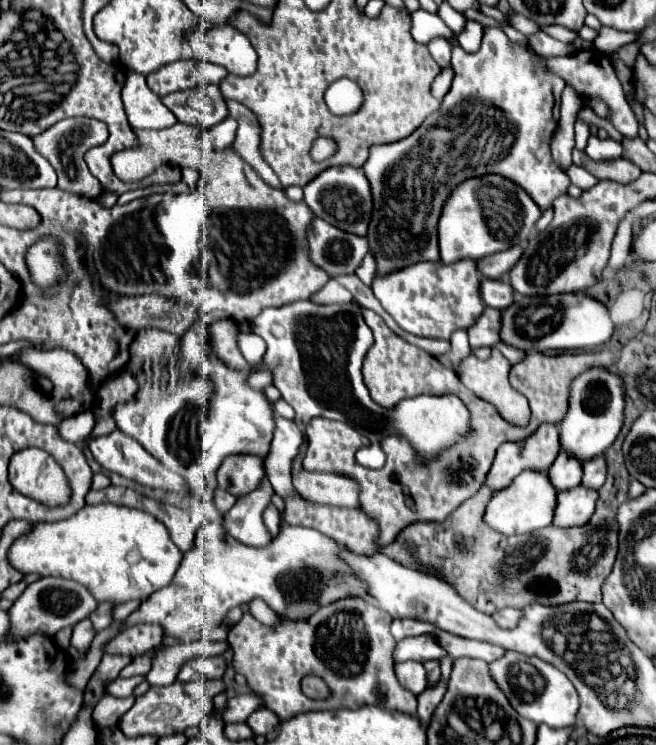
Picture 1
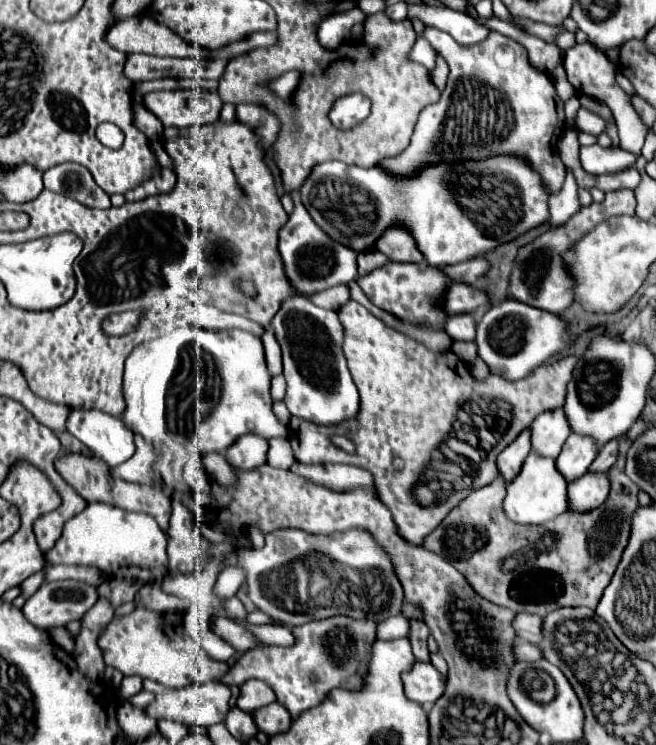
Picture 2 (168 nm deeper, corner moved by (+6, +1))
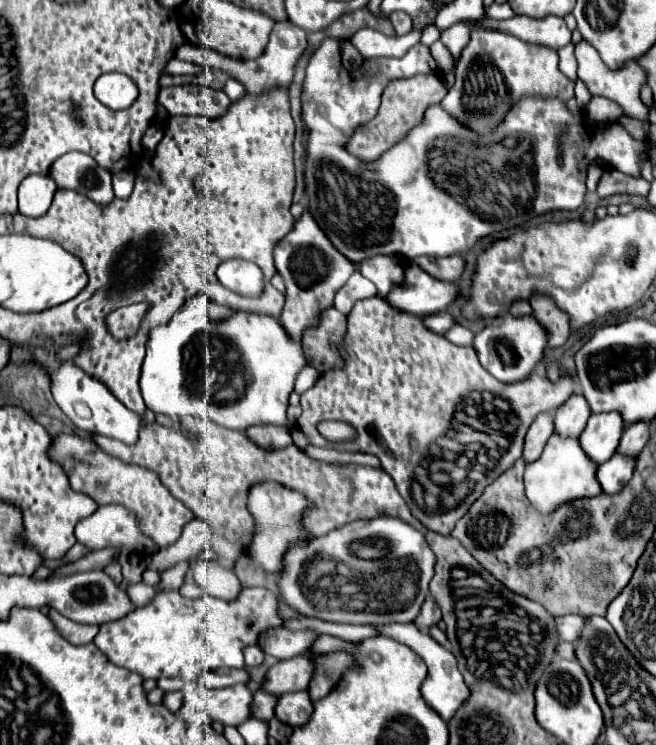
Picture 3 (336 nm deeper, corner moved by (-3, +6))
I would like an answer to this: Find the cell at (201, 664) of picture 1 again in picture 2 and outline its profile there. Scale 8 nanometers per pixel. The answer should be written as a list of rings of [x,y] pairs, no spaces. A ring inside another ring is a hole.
[[[136,608],[126,616],[116,616],[98,636],[98,648],[104,654],[104,662],[124,676],[140,676],[150,678],[166,688],[182,688],[192,682],[208,682],[228,672],[228,664],[212,660],[206,650],[192,638],[176,640],[176,644],[166,646],[166,630],[164,618],[160,612],[152,612],[146,608]]]

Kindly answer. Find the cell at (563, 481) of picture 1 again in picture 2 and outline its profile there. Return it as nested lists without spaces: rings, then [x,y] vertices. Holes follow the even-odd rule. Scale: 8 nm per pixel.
[[[570,434],[566,444],[562,446],[560,456],[556,458],[556,466],[558,470],[562,470],[564,478],[568,478],[568,482],[580,478],[582,474],[586,474],[586,470],[590,468],[590,464],[594,462],[598,454],[598,442],[592,440],[590,436],[580,436],[580,434]]]

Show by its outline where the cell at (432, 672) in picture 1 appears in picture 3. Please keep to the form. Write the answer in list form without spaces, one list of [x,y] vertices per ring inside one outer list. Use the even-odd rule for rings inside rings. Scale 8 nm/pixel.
[[[427,597],[425,605],[421,607],[421,613],[417,615],[417,621],[413,621],[413,623],[417,623],[417,629],[421,629],[421,633],[427,633],[429,627],[437,625],[439,621],[441,621],[441,611],[435,605],[435,601],[431,597]]]

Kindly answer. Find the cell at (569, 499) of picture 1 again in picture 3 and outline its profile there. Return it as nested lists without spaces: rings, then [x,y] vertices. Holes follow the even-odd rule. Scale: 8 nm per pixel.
[[[617,453],[609,461],[599,465],[597,481],[603,493],[619,493],[625,487],[625,483],[631,479],[633,469],[635,469],[635,459]]]

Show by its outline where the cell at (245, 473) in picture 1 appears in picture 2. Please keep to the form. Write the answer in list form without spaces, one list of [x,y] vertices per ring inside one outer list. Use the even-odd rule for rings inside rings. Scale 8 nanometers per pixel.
[[[244,434],[224,454],[226,462],[238,470],[252,470],[266,464],[268,440],[256,434]]]

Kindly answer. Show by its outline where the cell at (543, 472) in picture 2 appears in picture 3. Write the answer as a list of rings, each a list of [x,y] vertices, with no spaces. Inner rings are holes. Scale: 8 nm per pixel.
[[[551,435],[541,457],[525,467],[525,495],[539,513],[555,513],[557,507],[573,501],[575,497],[593,497],[601,493],[595,471],[597,465],[589,457],[585,457],[577,439],[563,439],[559,435]]]

